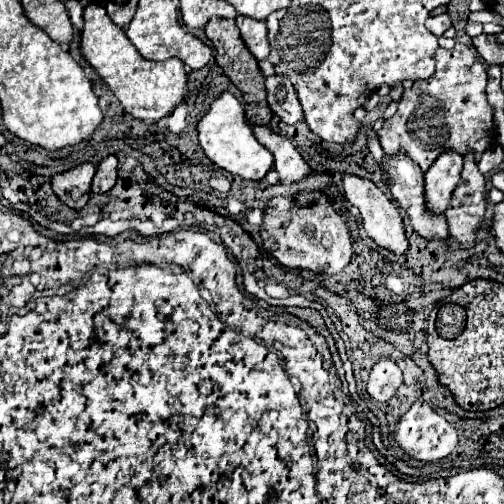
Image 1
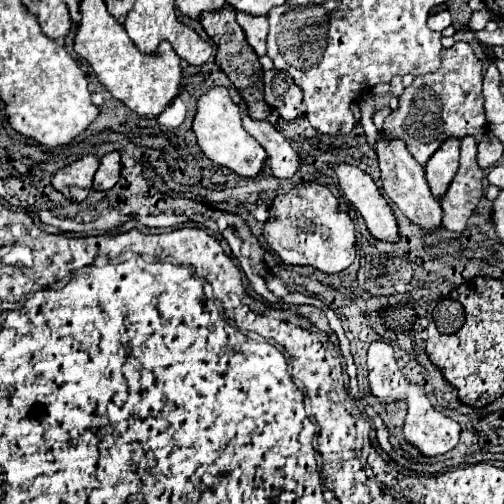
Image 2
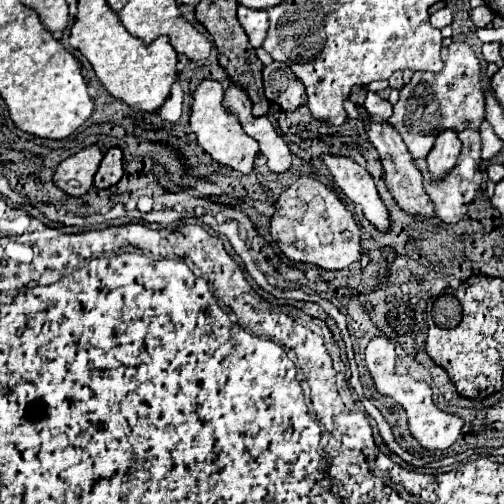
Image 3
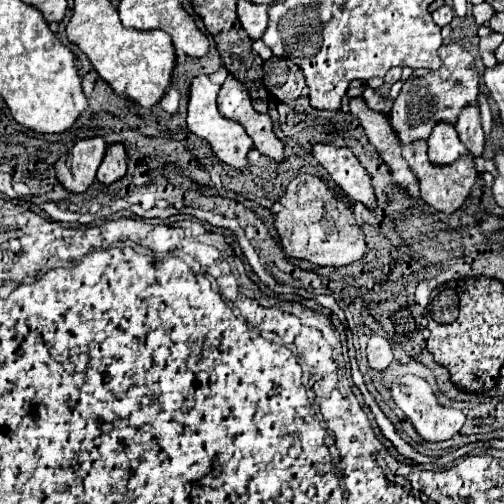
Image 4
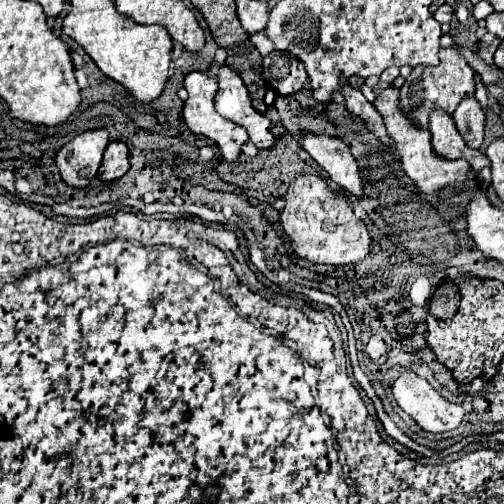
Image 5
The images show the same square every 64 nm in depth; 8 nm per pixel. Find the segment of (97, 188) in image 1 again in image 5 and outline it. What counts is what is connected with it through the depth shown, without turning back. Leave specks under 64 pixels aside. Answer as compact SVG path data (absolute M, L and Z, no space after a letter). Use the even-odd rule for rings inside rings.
M110 142L106 152L104 152L104 158L102 158L102 164L100 164L100 170L98 170L98 178L104 180L104 182L110 182L110 180L116 180L120 176L124 176L130 168L130 162L128 162L128 148L124 142Z

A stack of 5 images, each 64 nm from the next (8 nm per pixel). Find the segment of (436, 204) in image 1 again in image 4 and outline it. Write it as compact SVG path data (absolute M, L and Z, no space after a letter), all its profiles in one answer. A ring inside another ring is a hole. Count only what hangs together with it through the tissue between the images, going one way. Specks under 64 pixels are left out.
M436 124L428 138L428 156L434 164L452 164L460 156L468 156L468 148L464 148L452 124Z

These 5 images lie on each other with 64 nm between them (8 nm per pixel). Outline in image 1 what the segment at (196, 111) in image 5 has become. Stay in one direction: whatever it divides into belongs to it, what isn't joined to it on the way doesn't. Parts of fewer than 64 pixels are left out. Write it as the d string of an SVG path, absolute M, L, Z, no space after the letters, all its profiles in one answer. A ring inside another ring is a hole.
M226 90L222 92L208 108L208 112L198 122L198 142L204 154L218 166L230 174L248 178L248 180L262 180L266 172L272 168L272 154L256 140L252 134L242 104Z

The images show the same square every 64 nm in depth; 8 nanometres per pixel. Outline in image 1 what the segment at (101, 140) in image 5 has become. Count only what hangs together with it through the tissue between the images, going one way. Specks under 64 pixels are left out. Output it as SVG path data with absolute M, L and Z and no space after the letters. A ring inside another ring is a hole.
M84 162L76 168L52 176L52 190L56 196L74 210L80 210L90 198L90 182L94 178L96 164Z

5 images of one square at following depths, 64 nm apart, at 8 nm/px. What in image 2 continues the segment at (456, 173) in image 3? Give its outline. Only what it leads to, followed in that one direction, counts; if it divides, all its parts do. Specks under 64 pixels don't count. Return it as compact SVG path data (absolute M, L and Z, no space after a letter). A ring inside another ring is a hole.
M476 168L476 180L468 180L464 172L458 170L448 192L438 200L442 206L442 224L452 232L462 232L466 228L466 220L478 206L484 192L484 170Z

